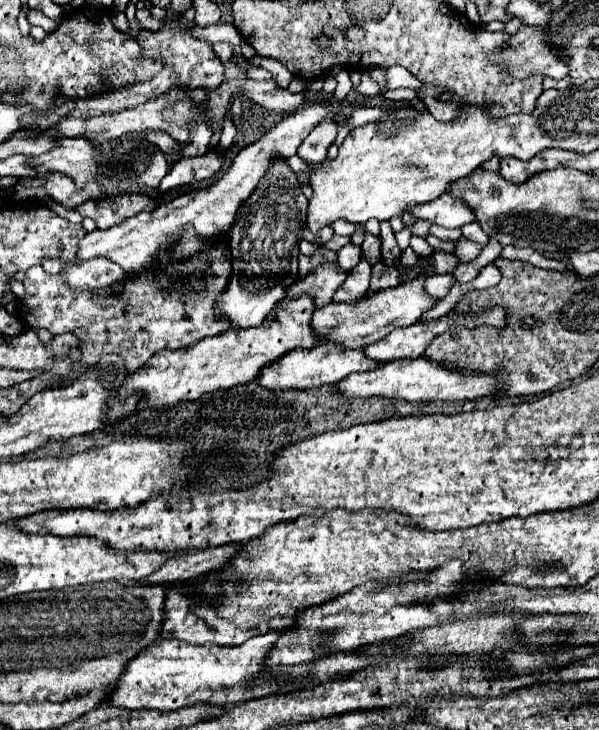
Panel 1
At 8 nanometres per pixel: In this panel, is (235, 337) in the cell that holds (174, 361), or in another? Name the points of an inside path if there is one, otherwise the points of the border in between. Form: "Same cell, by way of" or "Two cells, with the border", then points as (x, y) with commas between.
Same cell, by way of (204, 347)

